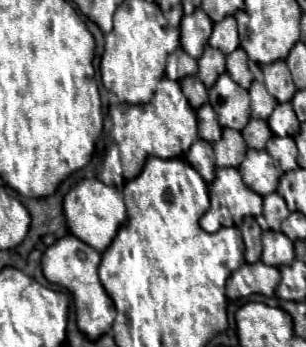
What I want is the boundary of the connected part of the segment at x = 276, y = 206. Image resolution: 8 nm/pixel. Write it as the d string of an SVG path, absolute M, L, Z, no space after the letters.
M274 192L263 197L263 211L256 217L256 221L264 231L279 231L282 220L288 216L290 216L290 210L286 208L284 198Z

